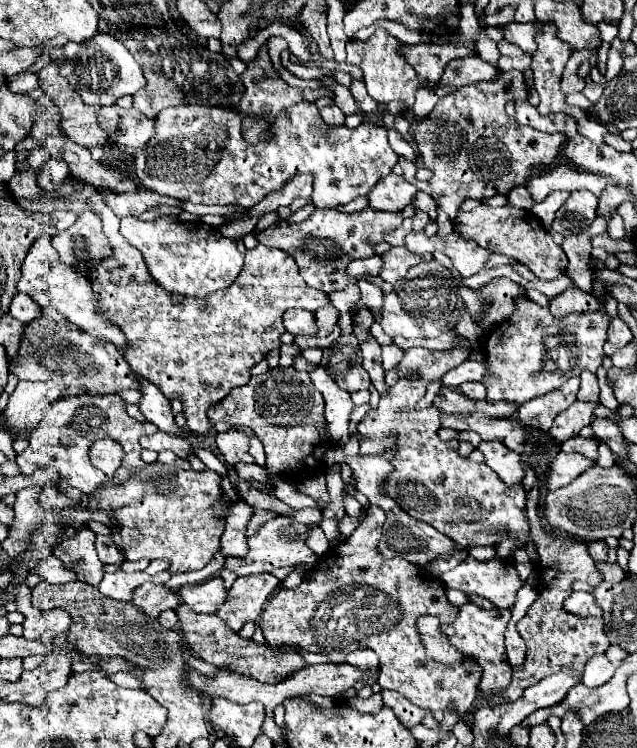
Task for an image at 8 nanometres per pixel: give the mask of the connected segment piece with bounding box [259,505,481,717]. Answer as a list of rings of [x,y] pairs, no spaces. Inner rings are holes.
[[[369,505],[367,517],[361,525],[357,525],[353,535],[343,543],[329,547],[327,553],[321,555],[311,581],[303,581],[297,589],[281,589],[265,603],[259,621],[259,627],[265,635],[265,643],[269,647],[293,645],[301,649],[319,649],[319,653],[325,655],[331,663],[345,663],[345,653],[349,651],[349,645],[355,645],[355,649],[359,649],[359,643],[367,643],[367,647],[379,657],[380,674],[377,683],[382,689],[395,689],[417,707],[429,711],[447,711],[449,705],[453,705],[455,713],[463,717],[477,695],[481,667],[477,661],[463,661],[457,663],[457,667],[429,661],[415,631],[415,621],[419,615],[425,613],[441,613],[441,605],[451,605],[445,597],[445,583],[435,575],[427,573],[427,569],[411,565],[409,561],[383,559],[377,549],[383,523],[383,509],[379,509],[377,505]]]

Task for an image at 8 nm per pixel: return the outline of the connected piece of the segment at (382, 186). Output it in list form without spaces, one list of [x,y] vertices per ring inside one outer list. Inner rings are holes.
[[[387,175],[379,185],[369,193],[369,207],[379,211],[399,211],[411,203],[411,197],[417,193],[401,175]]]

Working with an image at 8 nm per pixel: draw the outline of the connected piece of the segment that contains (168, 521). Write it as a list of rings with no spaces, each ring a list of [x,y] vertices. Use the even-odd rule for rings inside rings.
[[[151,463],[145,469],[141,469],[131,481],[119,485],[119,487],[103,487],[101,491],[95,491],[95,495],[87,495],[79,507],[85,509],[107,509],[113,513],[113,543],[123,551],[125,559],[137,561],[137,559],[167,559],[169,571],[185,573],[185,571],[197,571],[203,569],[213,555],[219,549],[219,537],[223,535],[223,519],[213,515],[215,501],[223,499],[221,493],[221,481],[223,475],[215,471],[193,471],[193,469],[177,469],[161,463]]]

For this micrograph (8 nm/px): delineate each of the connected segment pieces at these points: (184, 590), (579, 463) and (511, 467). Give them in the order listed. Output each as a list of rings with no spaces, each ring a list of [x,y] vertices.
[[[213,577],[199,585],[181,587],[177,595],[185,605],[189,605],[197,613],[213,613],[223,603],[223,597],[227,595],[227,591],[223,587],[223,579]]]
[[[559,451],[557,457],[551,461],[551,469],[549,469],[549,477],[547,477],[547,487],[549,487],[549,489],[565,487],[565,485],[569,485],[577,475],[581,475],[585,469],[589,469],[591,465],[595,465],[595,461],[591,461],[591,459],[585,457],[585,455]]]
[[[481,441],[477,447],[485,455],[485,463],[507,483],[523,481],[525,473],[521,467],[521,455],[507,449],[501,441]]]

